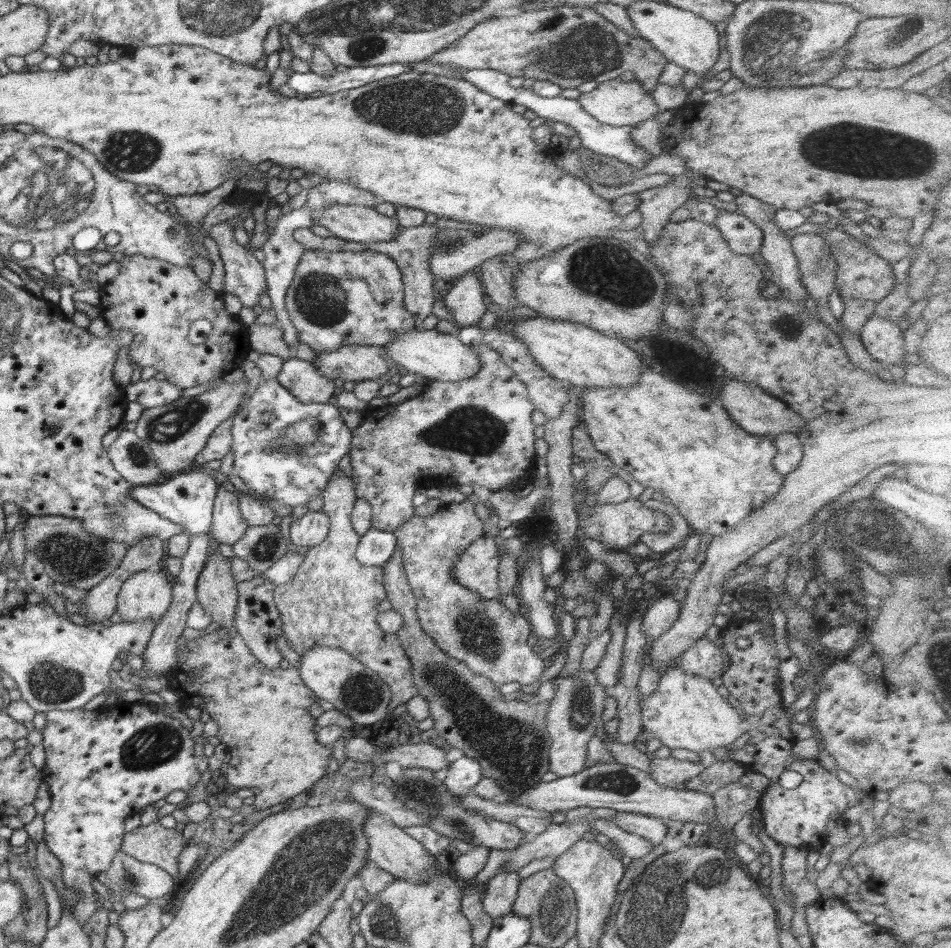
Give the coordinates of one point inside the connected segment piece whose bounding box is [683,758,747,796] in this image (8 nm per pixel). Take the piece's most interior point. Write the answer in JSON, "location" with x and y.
{"location":[711,778]}

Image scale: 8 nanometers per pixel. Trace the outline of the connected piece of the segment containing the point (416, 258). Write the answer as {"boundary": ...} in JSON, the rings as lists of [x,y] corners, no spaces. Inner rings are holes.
{"boundary":[[[424,224],[404,228],[402,232],[392,241],[371,242],[367,248],[388,255],[401,271],[404,285],[403,304],[408,312],[415,316],[416,324],[421,325],[422,321],[432,314],[432,307],[435,301],[434,289],[432,289],[434,277],[430,274],[429,260],[433,249],[434,241],[440,229],[434,225]]]}

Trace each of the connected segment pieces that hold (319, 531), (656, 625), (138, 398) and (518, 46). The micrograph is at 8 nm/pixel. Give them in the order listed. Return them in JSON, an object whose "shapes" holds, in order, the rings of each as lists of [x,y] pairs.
{"shapes":[[[[308,512],[290,526],[290,540],[295,546],[314,547],[328,538],[330,522],[324,512]]],[[[669,595],[661,597],[648,607],[642,618],[642,632],[650,642],[658,639],[678,620],[680,603]]],[[[154,377],[130,383],[124,389],[126,400],[138,402],[138,404],[142,404],[144,409],[158,408],[182,397],[182,388],[166,379],[156,380]]],[[[547,8],[519,12],[512,18],[492,18],[476,25],[472,31],[466,33],[462,39],[436,52],[430,61],[442,67],[458,70],[496,70],[513,76],[535,78],[536,81],[548,80],[564,88],[577,88],[583,82],[603,83],[612,80],[624,72],[634,73],[635,78],[650,94],[659,82],[662,69],[666,65],[666,58],[658,52],[652,43],[641,37],[638,40],[630,38],[626,32],[616,28],[614,24],[605,20],[594,10],[585,8]]]]}

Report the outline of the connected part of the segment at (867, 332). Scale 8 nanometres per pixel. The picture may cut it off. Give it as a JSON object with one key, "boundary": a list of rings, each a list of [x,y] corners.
{"boundary":[[[872,314],[862,326],[859,336],[874,360],[882,362],[884,366],[905,365],[903,332],[896,323]]]}

